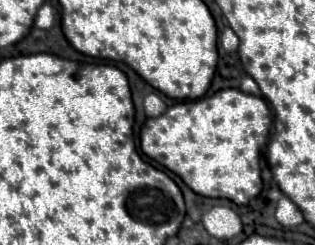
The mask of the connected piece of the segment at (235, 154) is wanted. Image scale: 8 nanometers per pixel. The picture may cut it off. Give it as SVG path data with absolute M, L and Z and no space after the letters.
M222 89L210 97L176 103L168 107L166 113L162 113L160 117L146 119L140 131L140 149L150 159L176 173L194 193L212 199L222 197L234 201L236 205L244 205L262 190L258 157L261 157L261 149L267 144L268 127L270 109L264 99L242 93L240 89Z

